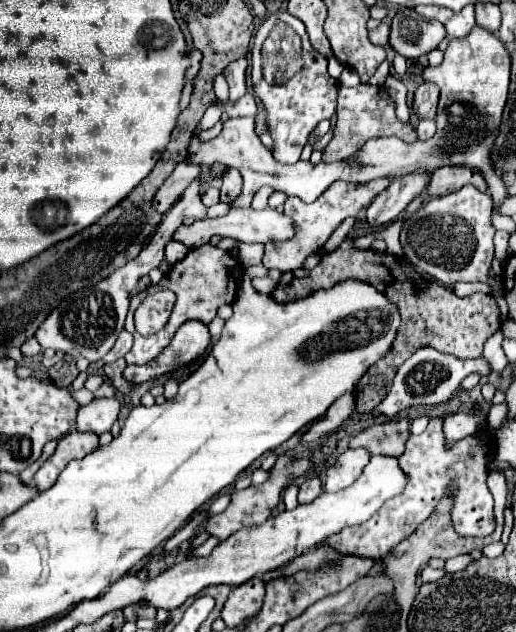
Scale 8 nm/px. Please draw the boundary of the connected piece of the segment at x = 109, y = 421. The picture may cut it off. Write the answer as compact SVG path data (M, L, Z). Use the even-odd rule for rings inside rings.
M96 398L88 406L82 406L78 410L76 426L80 432L110 432L112 424L118 420L120 404L116 398Z

